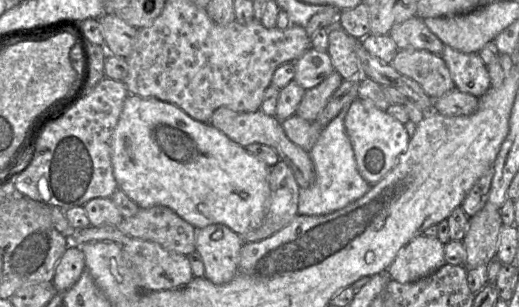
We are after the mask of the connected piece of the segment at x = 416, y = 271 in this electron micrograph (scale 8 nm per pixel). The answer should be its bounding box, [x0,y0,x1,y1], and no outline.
[387,234,446,283]

